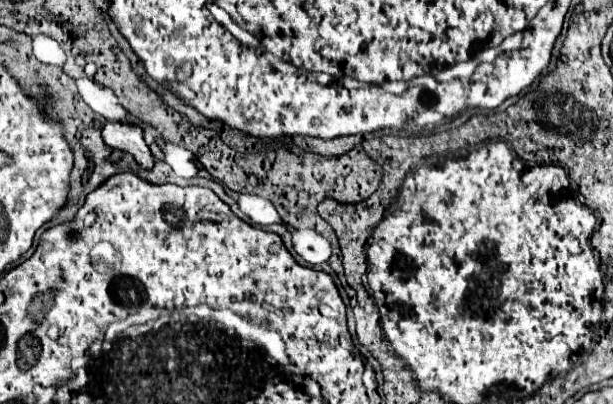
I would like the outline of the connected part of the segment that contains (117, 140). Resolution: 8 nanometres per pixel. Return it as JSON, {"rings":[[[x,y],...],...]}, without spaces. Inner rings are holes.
{"rings":[[[107,123],[103,127],[103,141],[119,151],[125,151],[133,155],[133,159],[143,167],[151,169],[153,167],[153,155],[143,139],[143,131],[137,125],[127,125],[127,123]]]}

